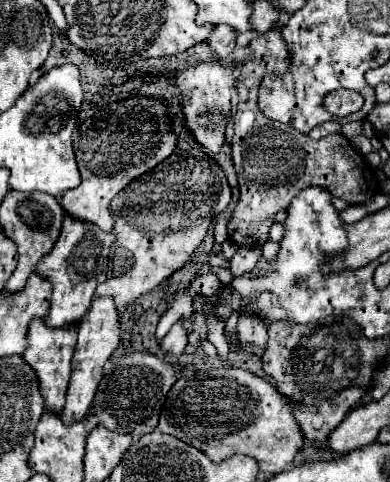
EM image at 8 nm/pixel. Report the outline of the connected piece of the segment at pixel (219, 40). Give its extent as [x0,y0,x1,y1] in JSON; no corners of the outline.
[208,25,236,59]

